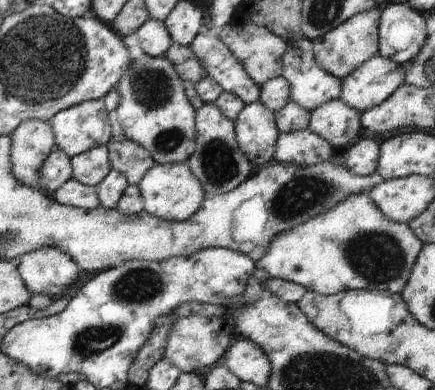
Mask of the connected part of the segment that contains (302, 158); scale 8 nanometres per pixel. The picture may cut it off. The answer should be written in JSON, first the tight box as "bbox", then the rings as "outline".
{"bbox":[274,128,339,166],"outline":[[[310,128],[279,133],[274,161],[311,166],[336,159],[339,153],[328,141],[312,133]]]}

